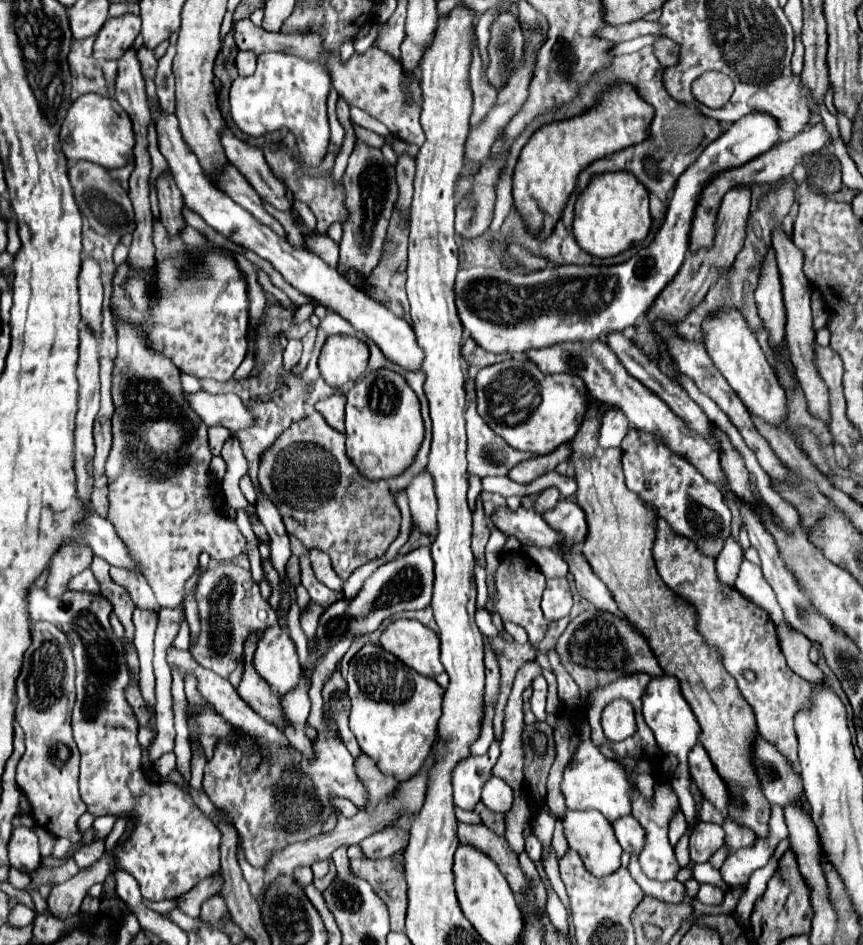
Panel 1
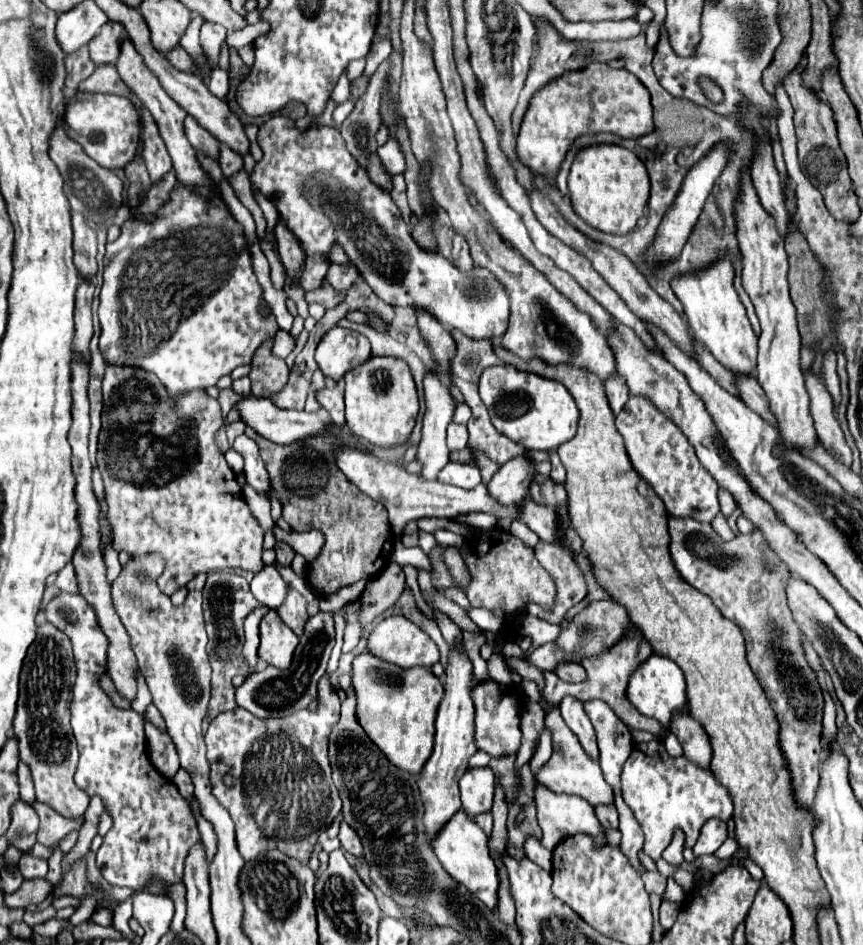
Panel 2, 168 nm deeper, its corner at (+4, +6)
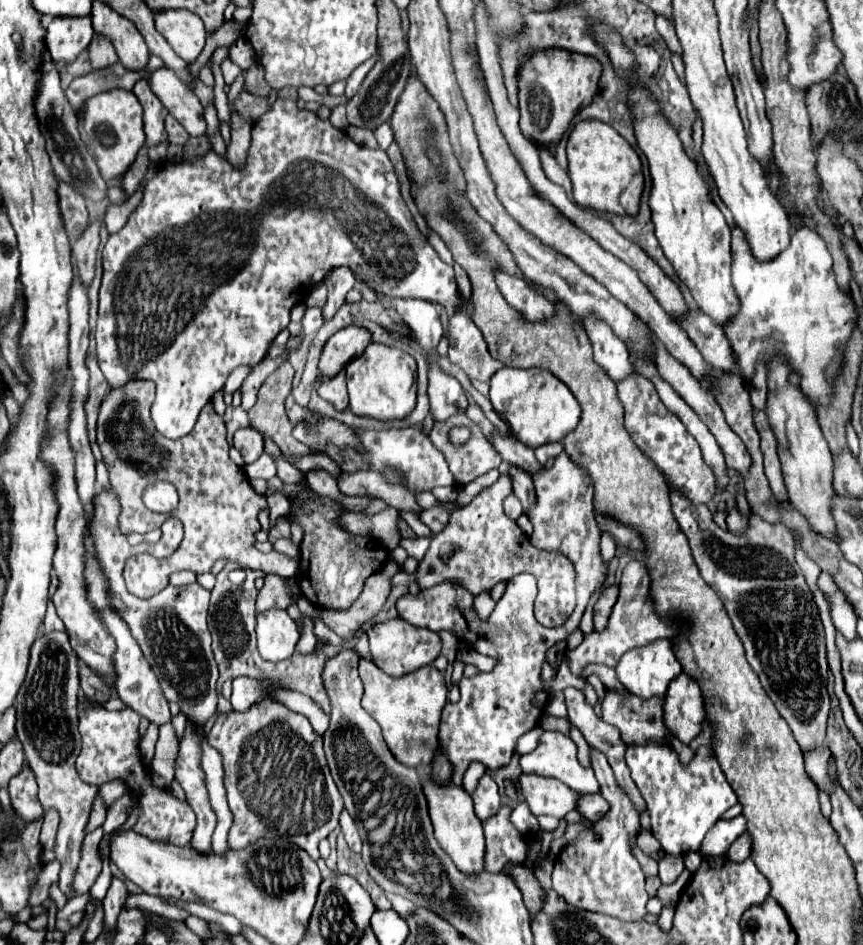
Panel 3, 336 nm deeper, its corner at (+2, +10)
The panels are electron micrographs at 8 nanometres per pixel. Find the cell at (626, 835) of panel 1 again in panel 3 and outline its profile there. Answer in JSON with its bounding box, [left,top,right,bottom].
[575,794,609,822]

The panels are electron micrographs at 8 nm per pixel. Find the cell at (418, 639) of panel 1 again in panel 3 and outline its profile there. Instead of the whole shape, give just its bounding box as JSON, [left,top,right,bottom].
[367,618,441,676]

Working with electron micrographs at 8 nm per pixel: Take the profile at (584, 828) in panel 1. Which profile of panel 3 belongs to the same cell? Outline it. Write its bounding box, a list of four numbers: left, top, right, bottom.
[519,774,577,818]

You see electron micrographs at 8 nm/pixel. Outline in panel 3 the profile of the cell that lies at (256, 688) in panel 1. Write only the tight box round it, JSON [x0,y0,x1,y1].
[257,574,297,612]

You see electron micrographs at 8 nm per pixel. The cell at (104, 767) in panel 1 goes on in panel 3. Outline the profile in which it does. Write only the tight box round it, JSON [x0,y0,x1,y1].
[77,708,195,846]

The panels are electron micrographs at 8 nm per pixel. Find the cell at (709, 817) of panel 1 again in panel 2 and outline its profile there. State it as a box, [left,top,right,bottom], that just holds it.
[621,742,733,860]

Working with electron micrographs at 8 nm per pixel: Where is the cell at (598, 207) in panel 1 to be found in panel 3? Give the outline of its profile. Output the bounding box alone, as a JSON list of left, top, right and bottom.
[567,120,643,214]

